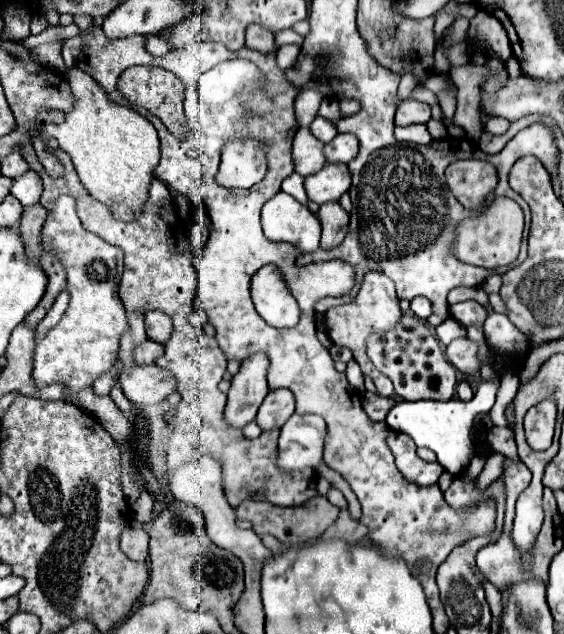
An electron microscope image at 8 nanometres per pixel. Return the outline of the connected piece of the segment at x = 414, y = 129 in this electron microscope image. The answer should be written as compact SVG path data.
M410 124L404 128L396 128L396 138L400 142L414 142L414 144L428 144L432 140L426 124Z

